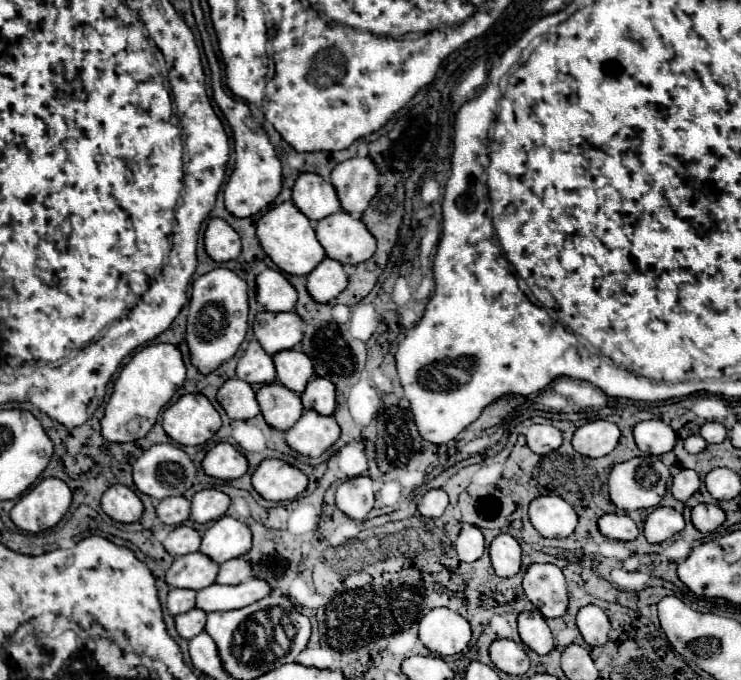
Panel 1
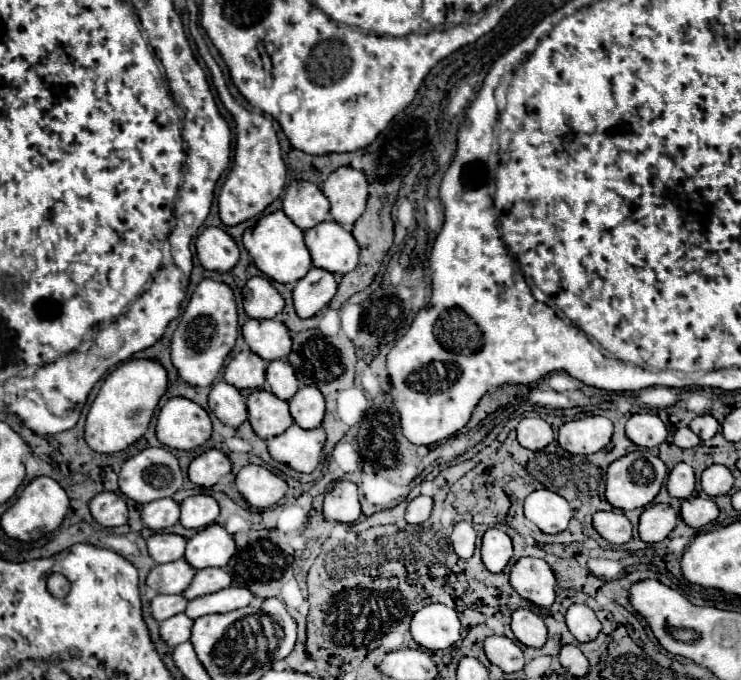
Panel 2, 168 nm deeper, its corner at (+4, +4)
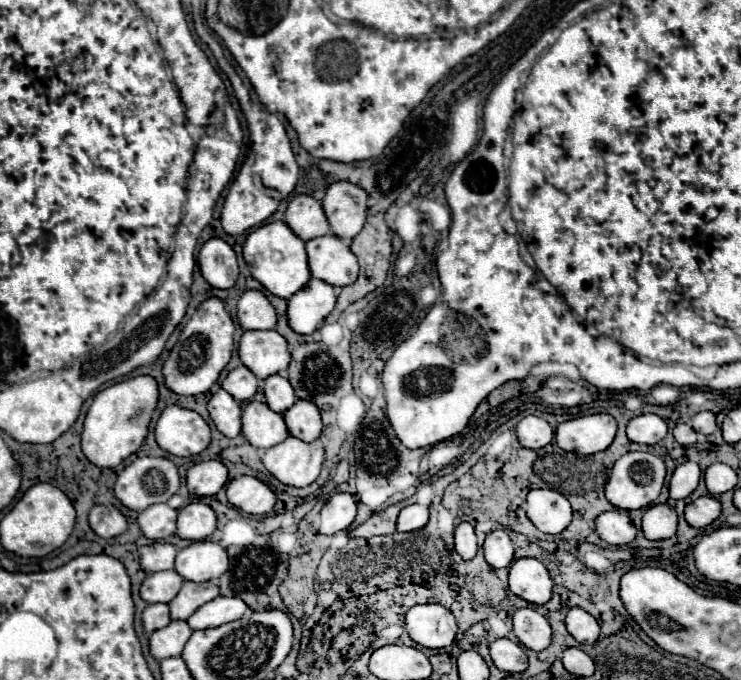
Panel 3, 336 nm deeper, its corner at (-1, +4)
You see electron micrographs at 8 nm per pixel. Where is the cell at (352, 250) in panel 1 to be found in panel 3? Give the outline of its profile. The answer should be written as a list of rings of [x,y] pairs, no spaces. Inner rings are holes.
[[[320,236],[306,242],[308,264],[314,278],[332,286],[348,286],[358,278],[358,258],[350,246],[334,236]]]

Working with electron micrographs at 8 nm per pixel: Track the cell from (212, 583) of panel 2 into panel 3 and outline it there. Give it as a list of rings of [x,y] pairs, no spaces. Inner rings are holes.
[[[218,580],[208,582],[184,582],[178,596],[170,602],[172,620],[188,620],[188,616],[202,604],[220,596]]]

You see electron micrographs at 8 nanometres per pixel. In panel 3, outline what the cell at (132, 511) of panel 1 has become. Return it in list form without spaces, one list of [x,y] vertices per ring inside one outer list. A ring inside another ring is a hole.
[[[96,504],[90,510],[90,526],[102,538],[114,538],[128,530],[126,516],[112,504]]]

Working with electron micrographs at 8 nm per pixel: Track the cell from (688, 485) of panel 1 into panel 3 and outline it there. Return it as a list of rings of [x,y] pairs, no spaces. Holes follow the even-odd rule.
[[[684,462],[680,464],[670,480],[670,498],[678,500],[678,498],[688,498],[700,480],[700,468],[694,462]]]

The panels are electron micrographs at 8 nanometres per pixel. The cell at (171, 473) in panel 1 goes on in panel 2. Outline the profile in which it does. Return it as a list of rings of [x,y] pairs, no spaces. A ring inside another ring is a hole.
[[[145,448],[133,458],[129,458],[119,472],[119,490],[131,498],[133,502],[147,504],[159,498],[169,498],[173,496],[179,488],[183,486],[183,474],[177,462],[177,456],[173,456],[165,448]]]

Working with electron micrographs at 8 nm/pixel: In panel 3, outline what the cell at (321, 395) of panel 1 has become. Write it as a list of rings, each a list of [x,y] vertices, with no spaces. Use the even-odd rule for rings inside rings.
[[[298,400],[292,408],[284,412],[286,426],[290,430],[290,436],[302,438],[304,442],[312,442],[322,432],[322,418],[320,410],[310,400]]]

